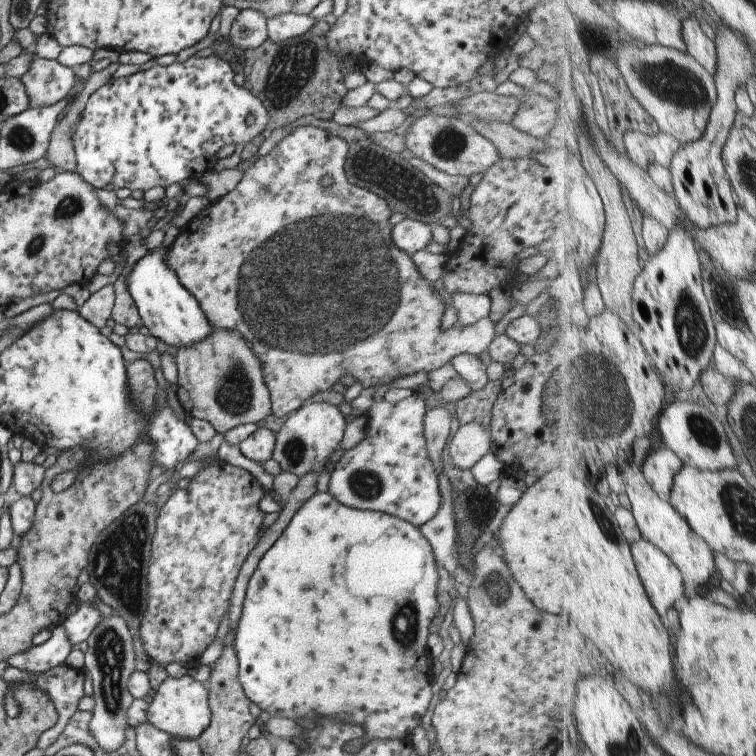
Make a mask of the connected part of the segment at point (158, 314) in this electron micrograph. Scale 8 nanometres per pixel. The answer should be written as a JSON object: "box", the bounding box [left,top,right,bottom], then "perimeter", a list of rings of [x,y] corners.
{"box":[127,248,213,347],"perimeter":[[[164,248],[152,255],[143,257],[134,266],[132,273],[128,276],[127,286],[130,296],[136,304],[139,316],[141,317],[141,324],[148,328],[150,335],[154,336],[157,340],[161,340],[168,346],[188,347],[189,345],[196,345],[213,334],[213,327],[204,315],[202,308],[194,299],[194,296],[179,282],[178,276],[171,270],[171,266],[167,264],[167,248]]]}

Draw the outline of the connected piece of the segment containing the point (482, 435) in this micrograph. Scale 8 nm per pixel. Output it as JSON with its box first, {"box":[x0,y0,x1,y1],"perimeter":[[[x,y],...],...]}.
{"box":[450,423,490,470],"perimeter":[[[479,423],[460,425],[450,440],[450,459],[457,469],[466,470],[490,452],[490,429]]]}

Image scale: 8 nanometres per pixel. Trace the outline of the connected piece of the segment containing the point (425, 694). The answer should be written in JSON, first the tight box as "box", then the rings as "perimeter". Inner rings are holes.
{"box":[234,492,440,739],"perimeter":[[[329,492],[314,494],[300,509],[297,510],[297,514],[293,517],[293,520],[288,524],[284,534],[280,536],[280,539],[264,554],[264,557],[260,560],[256,571],[252,574],[250,581],[247,585],[247,592],[245,595],[242,617],[238,622],[238,628],[236,628],[236,635],[234,638],[234,648],[236,648],[236,660],[238,660],[239,668],[239,682],[242,686],[243,692],[246,697],[254,704],[260,707],[261,711],[264,711],[270,715],[270,717],[288,718],[293,721],[308,720],[308,719],[333,719],[334,721],[344,720],[350,725],[361,727],[371,738],[378,739],[408,739],[414,729],[421,724],[422,717],[425,715],[431,700],[433,699],[432,692],[432,675],[431,668],[433,667],[432,654],[429,652],[427,646],[428,634],[430,634],[430,624],[439,611],[439,604],[437,595],[438,584],[440,576],[438,575],[439,566],[435,562],[435,555],[432,551],[431,545],[428,540],[421,534],[420,528],[413,526],[410,522],[405,522],[400,518],[391,516],[390,514],[381,511],[362,511],[351,507],[343,506],[339,504]],[[352,680],[356,682],[356,690],[352,690]]]}

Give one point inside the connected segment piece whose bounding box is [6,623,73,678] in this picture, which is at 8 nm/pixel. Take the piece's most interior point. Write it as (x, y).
(37, 660)

